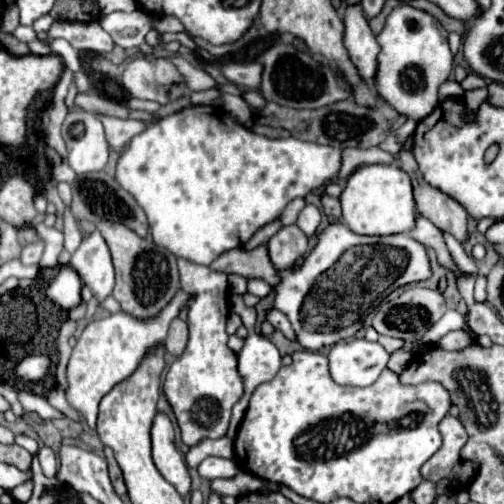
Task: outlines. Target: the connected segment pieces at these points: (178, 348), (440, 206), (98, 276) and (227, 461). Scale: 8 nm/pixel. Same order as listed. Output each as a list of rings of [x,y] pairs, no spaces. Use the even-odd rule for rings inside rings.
[[[176,318],[172,324],[170,324],[170,330],[168,330],[168,338],[166,338],[166,350],[174,356],[180,356],[184,352],[184,346],[188,342],[188,326],[184,320]]]
[[[400,152],[398,158],[402,162],[402,170],[412,178],[418,212],[426,220],[430,220],[436,228],[452,234],[458,242],[466,244],[468,242],[468,212],[464,210],[464,206],[458,204],[448,194],[440,192],[438,188],[432,188],[424,180],[412,152]]]
[[[98,230],[82,240],[80,248],[72,254],[70,266],[80,274],[82,282],[92,290],[98,302],[112,294],[114,266],[108,254],[108,246]]]
[[[204,458],[198,466],[198,474],[202,478],[208,478],[208,480],[216,480],[216,478],[234,478],[238,474],[238,466],[232,458]]]

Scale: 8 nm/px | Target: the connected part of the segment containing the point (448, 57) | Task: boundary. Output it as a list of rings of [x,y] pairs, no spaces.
[[[400,4],[386,16],[378,44],[382,52],[378,54],[378,72],[374,78],[376,92],[400,114],[424,120],[438,106],[438,86],[452,72],[454,60],[448,48],[448,32],[432,14],[410,4]]]

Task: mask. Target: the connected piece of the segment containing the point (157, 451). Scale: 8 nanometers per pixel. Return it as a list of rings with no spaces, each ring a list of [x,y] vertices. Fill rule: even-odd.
[[[156,414],[152,424],[152,458],[158,472],[176,488],[180,496],[190,494],[192,478],[184,456],[176,450],[174,428],[166,414]]]

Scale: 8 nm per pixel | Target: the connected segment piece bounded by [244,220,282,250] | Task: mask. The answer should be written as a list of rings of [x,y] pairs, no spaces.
[[[274,220],[274,222],[270,222],[268,226],[264,226],[264,228],[260,228],[248,242],[246,242],[246,250],[252,250],[252,248],[256,248],[256,246],[260,246],[260,244],[266,244],[278,230],[282,228],[282,222],[280,220]]]

